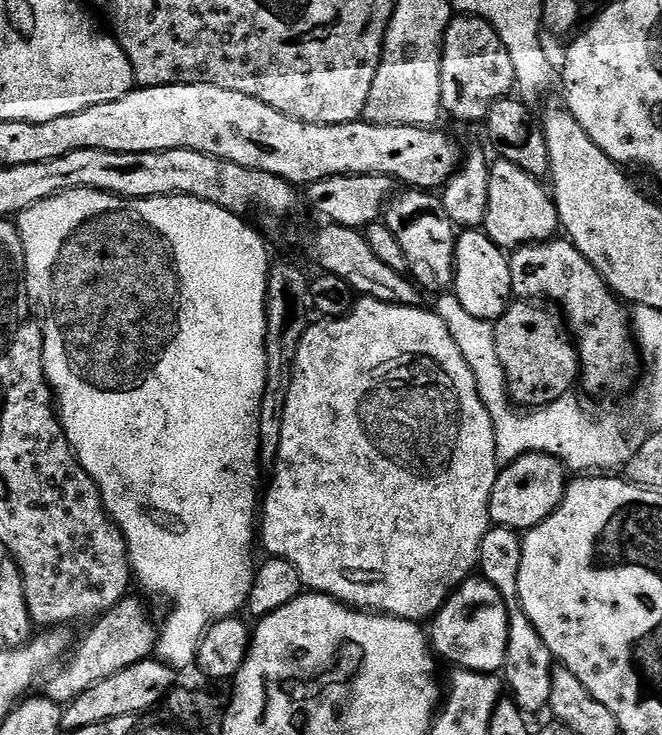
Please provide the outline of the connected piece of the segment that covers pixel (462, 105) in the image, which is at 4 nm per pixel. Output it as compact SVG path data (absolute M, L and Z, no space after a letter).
M467 14L453 15L452 21L444 31L444 43L440 49L440 107L445 113L448 112L456 120L475 120L480 122L484 119L489 108L496 100L507 97L516 84L514 66L510 62L510 54L502 46L494 26L490 22L479 20L476 16Z

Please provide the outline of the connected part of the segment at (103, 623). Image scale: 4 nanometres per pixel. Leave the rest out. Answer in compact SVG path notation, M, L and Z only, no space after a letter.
M132 594L125 596L110 611L99 617L89 627L93 628L85 634L84 641L81 644L79 641L75 645L74 651L67 657L63 667L47 677L46 695L49 700L67 706L74 698L98 686L98 682L106 678L114 678L118 670L126 670L138 662L149 659L155 653L158 639L157 621L152 621L152 616L144 609L143 602L135 600L134 596Z

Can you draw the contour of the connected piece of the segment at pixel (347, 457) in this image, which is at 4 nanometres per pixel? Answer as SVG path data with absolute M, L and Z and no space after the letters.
M367 298L357 299L352 305L352 311L346 316L339 318L326 318L317 322L309 323L308 328L304 331L302 342L298 346L298 358L294 362L294 378L290 382L290 394L286 398L286 414L282 418L282 438L280 439L280 449L276 455L276 466L272 480L272 485L267 485L266 491L262 496L262 515L258 520L258 540L264 543L264 548L268 551L269 557L285 560L298 570L300 583L305 589L311 590L316 594L331 596L333 600L338 600L342 604L347 604L353 608L384 613L389 616L397 616L403 620L415 620L417 622L428 622L439 612L444 601L477 571L480 562L480 547L482 538L488 533L490 521L488 511L490 510L490 494L494 490L496 473L500 471L502 465L496 459L496 435L494 434L494 422L478 394L478 386L466 358L462 358L462 350L458 342L450 334L446 322L434 310L428 312L424 306L409 306L407 304L387 304L381 300L369 300Z

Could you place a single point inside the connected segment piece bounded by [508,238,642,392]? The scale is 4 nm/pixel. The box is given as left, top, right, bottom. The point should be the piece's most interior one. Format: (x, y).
(600, 327)

